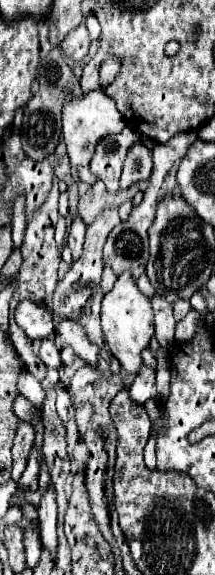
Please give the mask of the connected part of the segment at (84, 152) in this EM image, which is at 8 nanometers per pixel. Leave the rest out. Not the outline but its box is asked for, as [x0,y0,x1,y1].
[62,91,126,169]

